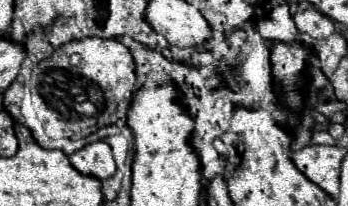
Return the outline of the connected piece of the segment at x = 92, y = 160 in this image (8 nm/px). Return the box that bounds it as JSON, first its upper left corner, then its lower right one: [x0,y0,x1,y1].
[69,141,115,179]

